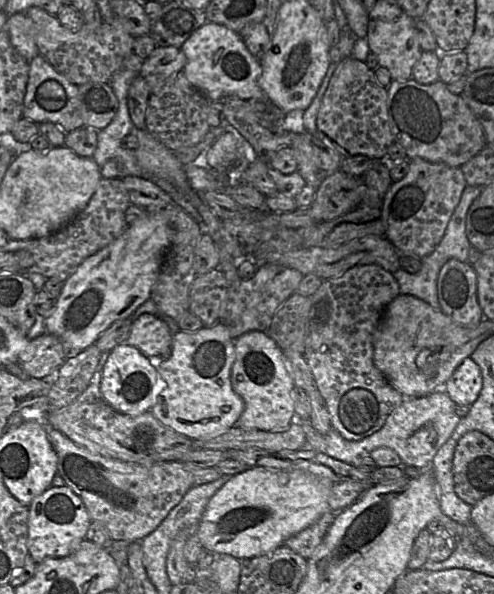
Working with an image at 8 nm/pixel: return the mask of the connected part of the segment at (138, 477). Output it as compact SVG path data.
M45 422L57 457L57 474L78 495L92 521L99 522L114 541L141 541L169 514L193 486L193 467L181 461L130 463L99 454L75 444Z

